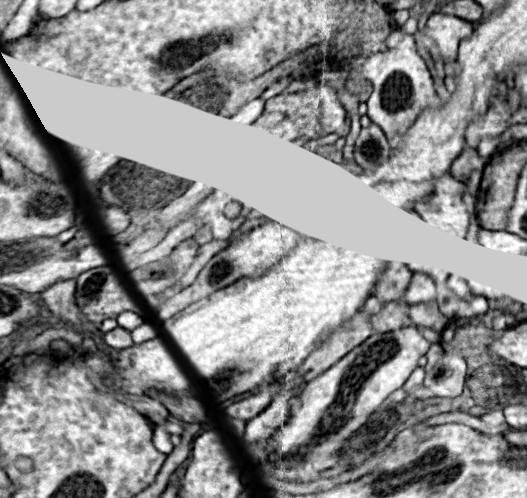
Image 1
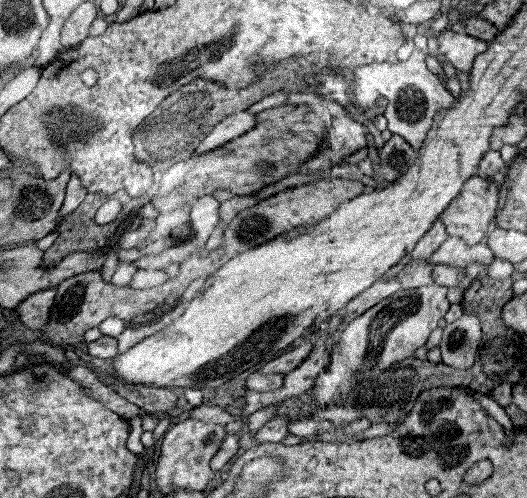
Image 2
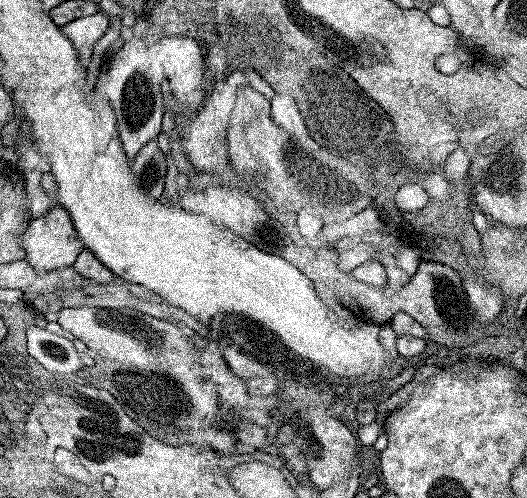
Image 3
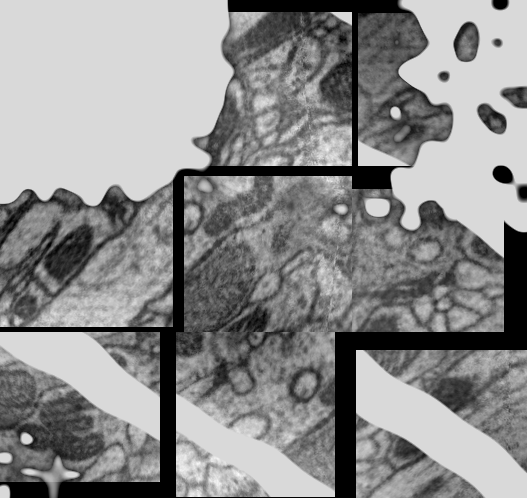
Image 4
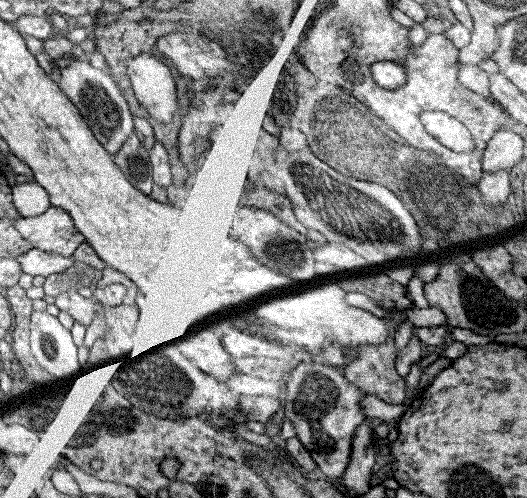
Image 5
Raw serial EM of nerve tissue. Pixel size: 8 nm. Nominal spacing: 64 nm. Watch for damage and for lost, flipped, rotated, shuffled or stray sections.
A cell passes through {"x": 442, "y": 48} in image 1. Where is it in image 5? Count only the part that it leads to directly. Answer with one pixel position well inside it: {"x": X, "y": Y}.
{"x": 38, "y": 28}

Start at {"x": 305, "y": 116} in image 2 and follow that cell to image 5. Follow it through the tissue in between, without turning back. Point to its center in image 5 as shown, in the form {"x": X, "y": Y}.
{"x": 367, "y": 219}

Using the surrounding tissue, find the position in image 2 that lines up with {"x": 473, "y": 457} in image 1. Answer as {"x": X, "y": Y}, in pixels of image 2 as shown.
{"x": 481, "y": 439}

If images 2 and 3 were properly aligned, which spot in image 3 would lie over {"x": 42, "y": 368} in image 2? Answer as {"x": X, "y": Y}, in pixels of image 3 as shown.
{"x": 470, "y": 367}

